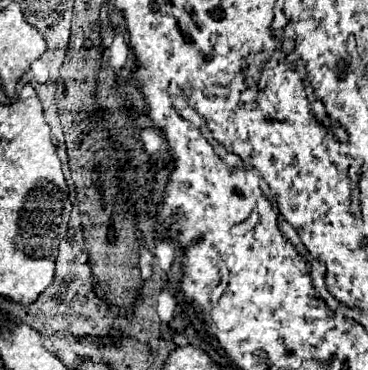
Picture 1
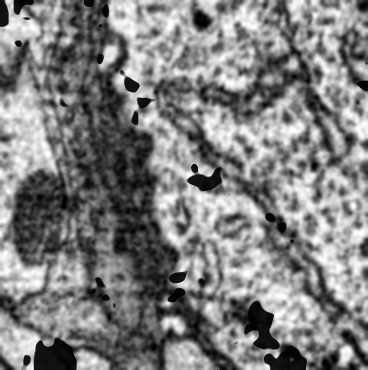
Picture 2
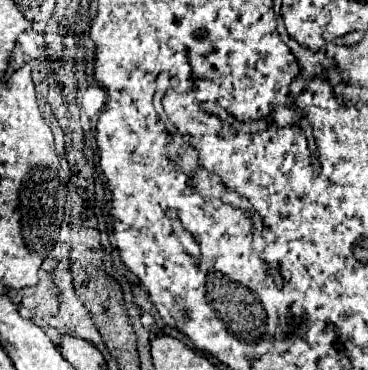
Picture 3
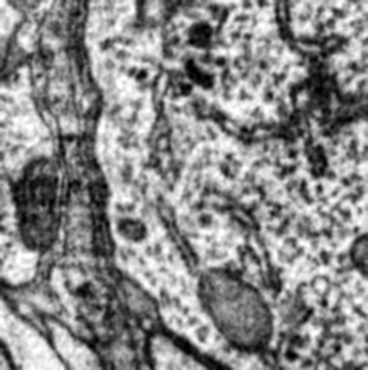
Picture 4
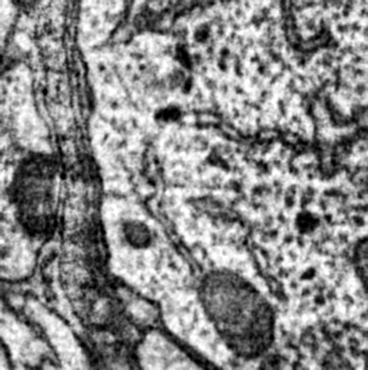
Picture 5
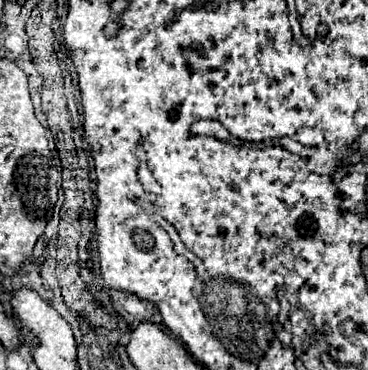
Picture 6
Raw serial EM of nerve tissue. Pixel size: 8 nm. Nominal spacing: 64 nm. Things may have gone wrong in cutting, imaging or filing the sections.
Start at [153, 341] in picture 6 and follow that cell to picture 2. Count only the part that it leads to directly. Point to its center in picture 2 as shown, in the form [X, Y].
[186, 368]

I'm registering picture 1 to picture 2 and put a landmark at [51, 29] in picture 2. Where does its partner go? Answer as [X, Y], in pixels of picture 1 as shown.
[53, 42]

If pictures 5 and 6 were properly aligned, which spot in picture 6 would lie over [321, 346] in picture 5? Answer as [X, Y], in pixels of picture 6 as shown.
[324, 348]

